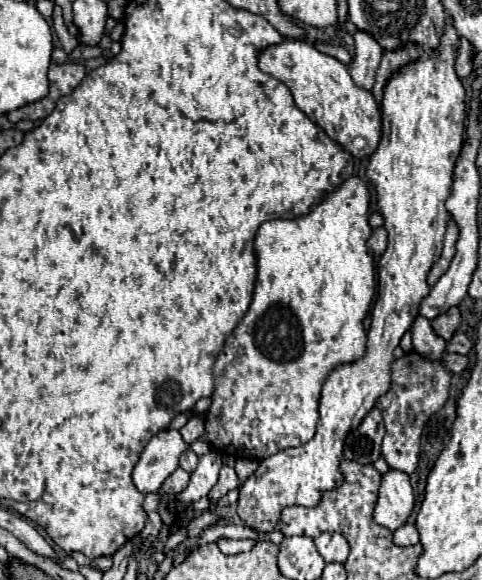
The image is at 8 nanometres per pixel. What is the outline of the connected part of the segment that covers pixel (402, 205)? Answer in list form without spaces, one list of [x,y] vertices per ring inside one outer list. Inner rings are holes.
[[[446,16],[444,34],[426,60],[418,58],[414,62],[408,62],[400,66],[390,80],[384,86],[384,98],[382,98],[382,140],[378,150],[372,154],[366,176],[374,182],[378,206],[384,216],[384,226],[388,230],[388,248],[378,260],[378,298],[372,308],[372,324],[368,330],[368,346],[366,354],[360,360],[340,364],[336,366],[320,396],[320,418],[316,426],[316,434],[310,442],[298,446],[298,448],[286,448],[278,454],[270,456],[270,470],[266,470],[260,476],[250,476],[240,486],[240,498],[238,498],[238,516],[246,522],[246,526],[260,530],[260,532],[272,532],[278,524],[278,514],[286,506],[316,506],[320,502],[322,492],[332,490],[342,484],[342,474],[338,472],[338,462],[342,458],[342,446],[346,434],[362,422],[362,418],[374,408],[374,402],[378,396],[386,394],[390,388],[390,364],[394,360],[394,348],[398,346],[404,332],[412,326],[418,304],[422,298],[430,294],[430,286],[426,282],[426,274],[430,266],[440,258],[442,240],[446,232],[446,208],[444,202],[450,196],[452,186],[452,170],[456,164],[456,158],[464,144],[464,118],[466,118],[466,90],[454,70],[454,62],[458,56],[458,34],[452,24],[452,16]]]

